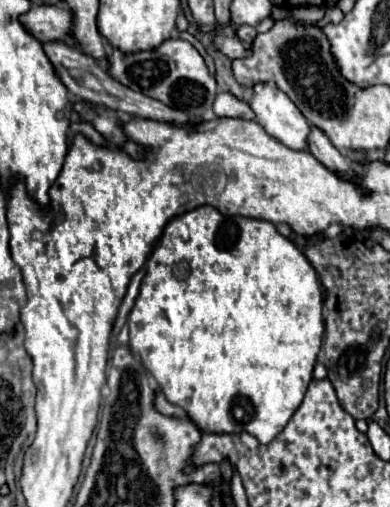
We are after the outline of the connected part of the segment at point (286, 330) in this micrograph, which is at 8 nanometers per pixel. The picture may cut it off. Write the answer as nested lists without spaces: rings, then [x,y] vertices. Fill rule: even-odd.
[[[210,205],[196,207],[192,211],[186,211],[184,215],[174,217],[158,243],[154,245],[148,261],[146,261],[146,275],[140,283],[140,293],[136,297],[136,303],[128,315],[128,327],[132,329],[132,341],[130,349],[132,353],[138,353],[144,367],[152,373],[152,377],[158,381],[160,389],[164,391],[166,399],[178,407],[182,407],[188,417],[202,429],[210,433],[240,433],[246,431],[254,435],[260,443],[270,443],[288,423],[288,419],[294,415],[294,411],[300,407],[308,383],[312,381],[312,371],[316,365],[316,357],[322,347],[322,335],[324,335],[324,319],[322,319],[322,285],[320,279],[308,263],[306,255],[284,235],[278,233],[276,225],[262,219],[246,219],[246,217],[228,217],[216,211]]]

